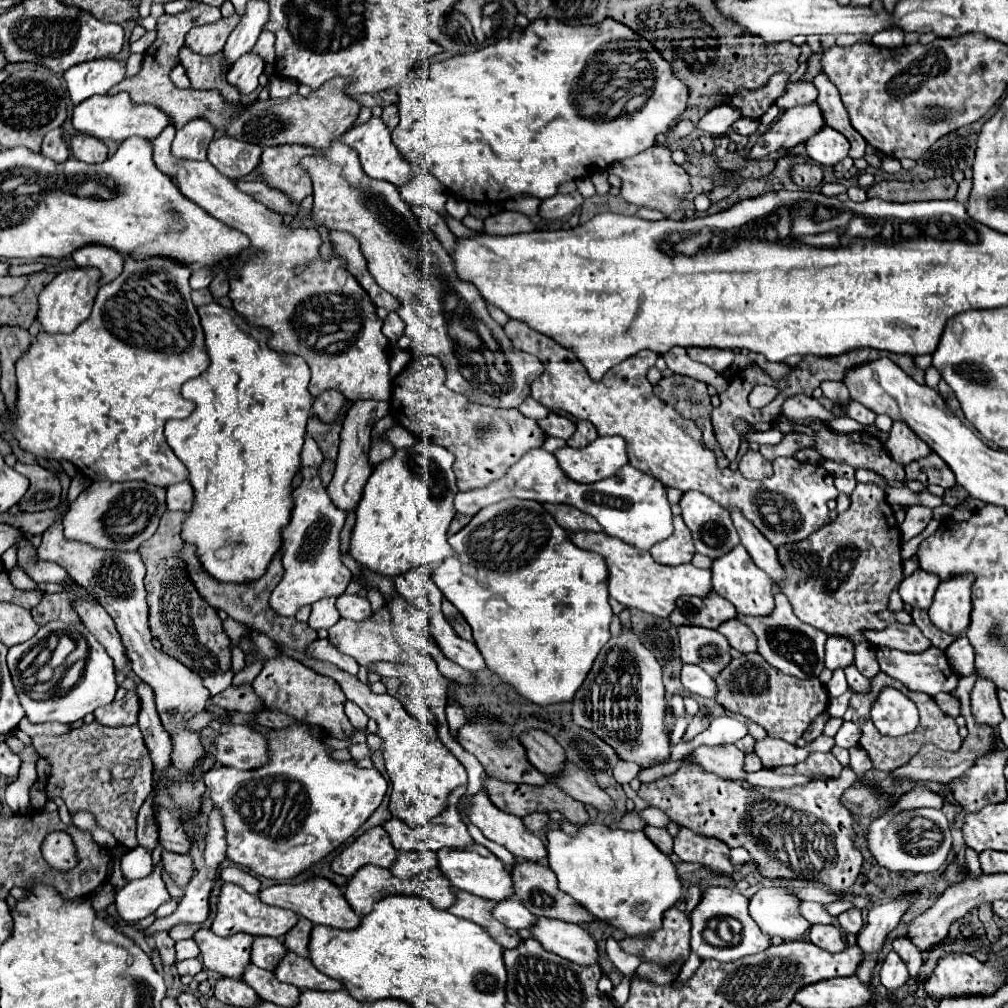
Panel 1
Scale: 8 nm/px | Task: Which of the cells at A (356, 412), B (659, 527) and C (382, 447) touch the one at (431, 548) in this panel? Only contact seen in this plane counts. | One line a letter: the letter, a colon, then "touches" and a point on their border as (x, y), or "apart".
A: touches (362, 488)
B: touches (453, 503)
C: touches (386, 460)

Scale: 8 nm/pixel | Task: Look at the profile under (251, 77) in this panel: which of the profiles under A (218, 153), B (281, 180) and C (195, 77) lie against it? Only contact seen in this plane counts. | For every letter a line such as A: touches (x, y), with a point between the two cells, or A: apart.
A: apart
B: apart
C: touches (230, 82)

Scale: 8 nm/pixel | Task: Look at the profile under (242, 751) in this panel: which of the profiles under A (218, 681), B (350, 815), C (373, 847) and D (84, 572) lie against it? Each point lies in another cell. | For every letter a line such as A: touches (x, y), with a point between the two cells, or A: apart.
A: apart
B: touches (252, 768)
C: apart
D: touches (201, 744)

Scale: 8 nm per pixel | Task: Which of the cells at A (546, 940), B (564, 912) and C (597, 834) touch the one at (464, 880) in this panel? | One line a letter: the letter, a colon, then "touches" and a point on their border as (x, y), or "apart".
A: apart
B: touches (512, 881)
C: apart

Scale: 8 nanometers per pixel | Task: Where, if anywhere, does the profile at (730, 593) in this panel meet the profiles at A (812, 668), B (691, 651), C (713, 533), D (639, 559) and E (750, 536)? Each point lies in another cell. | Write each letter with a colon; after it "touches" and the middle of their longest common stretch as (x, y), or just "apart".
A: touches (760, 615)
B: apart
C: touches (726, 552)
D: touches (710, 580)
E: touches (756, 564)

